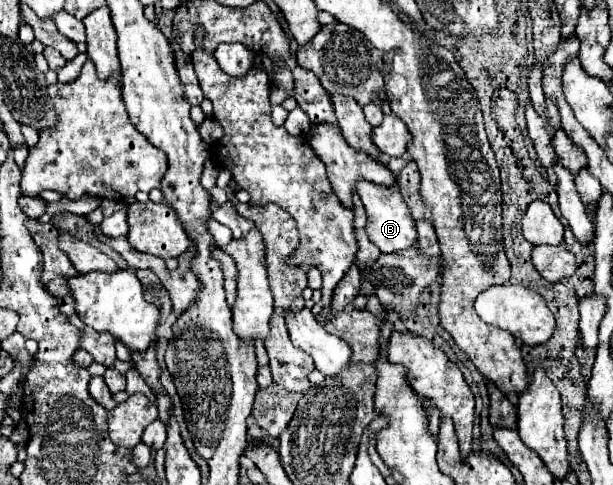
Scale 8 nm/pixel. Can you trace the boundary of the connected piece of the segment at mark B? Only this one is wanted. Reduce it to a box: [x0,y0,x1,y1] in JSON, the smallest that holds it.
[356,157,416,253]

